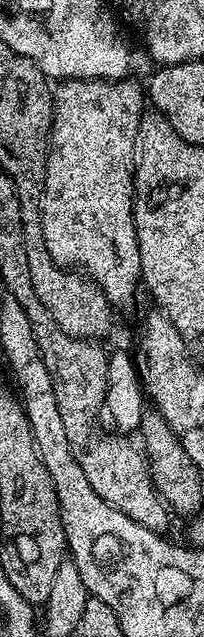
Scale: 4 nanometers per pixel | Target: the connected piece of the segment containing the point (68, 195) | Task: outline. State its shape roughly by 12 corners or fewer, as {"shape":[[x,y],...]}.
{"shape":[[69,78],[43,243],[115,308],[143,276],[135,164],[145,90]]}

